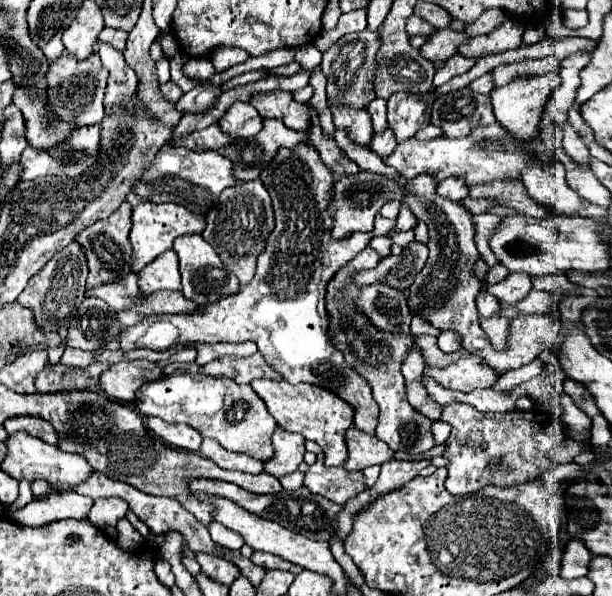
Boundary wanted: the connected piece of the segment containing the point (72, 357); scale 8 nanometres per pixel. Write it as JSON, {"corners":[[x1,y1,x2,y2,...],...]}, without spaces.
{"corners":[[67,347,60,363,71,368,85,367,96,362,96,352,103,352,103,349,99,349,98,351,82,351]]}

